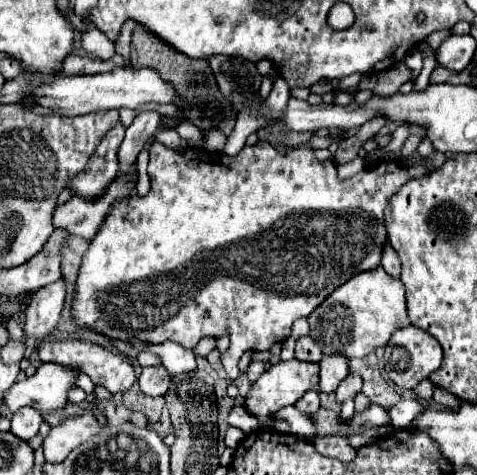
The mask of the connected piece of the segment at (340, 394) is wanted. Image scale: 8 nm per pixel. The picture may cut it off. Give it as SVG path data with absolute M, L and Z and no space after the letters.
M348 373L348 377L336 389L336 399L338 401L354 399L356 393L360 393L360 389L362 389L362 377L358 373Z

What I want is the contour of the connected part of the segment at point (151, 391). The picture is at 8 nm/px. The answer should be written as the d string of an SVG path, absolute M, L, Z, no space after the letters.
M160 365L160 367L144 367L142 375L140 375L140 391L148 397L158 397L164 395L168 391L170 385L170 377L168 371Z

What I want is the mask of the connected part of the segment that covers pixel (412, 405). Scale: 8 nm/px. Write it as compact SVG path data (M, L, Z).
M402 399L398 403L394 403L390 409L388 409L388 417L390 417L390 423L396 427L396 429L408 429L410 421L422 413L422 405L416 401L416 399Z

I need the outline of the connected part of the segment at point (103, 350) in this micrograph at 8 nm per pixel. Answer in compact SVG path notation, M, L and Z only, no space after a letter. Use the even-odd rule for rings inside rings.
M46 339L42 345L38 345L38 355L40 355L42 363L56 363L56 365L62 365L62 367L78 367L96 385L108 387L110 393L126 391L136 381L136 371L134 371L132 363L124 355L120 355L116 349L108 349L108 347L96 345L92 341L82 341L82 339L74 339L74 341L50 341L50 339Z

